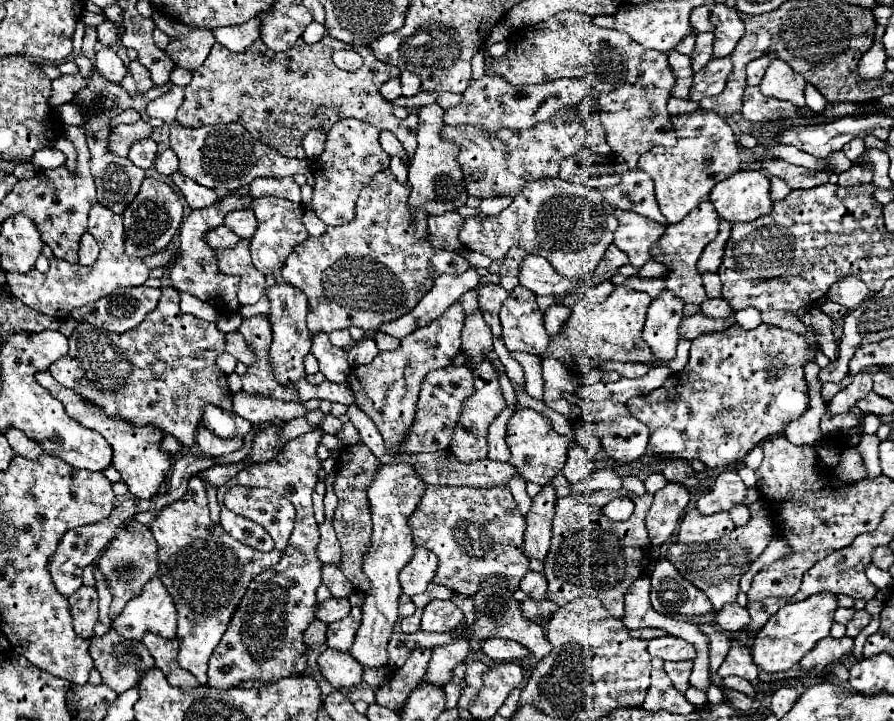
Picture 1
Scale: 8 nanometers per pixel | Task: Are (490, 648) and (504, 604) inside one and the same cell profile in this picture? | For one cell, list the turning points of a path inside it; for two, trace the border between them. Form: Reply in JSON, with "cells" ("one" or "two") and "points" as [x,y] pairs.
{"cells":"two","points":[[482,646],[492,638],[510,639],[516,641],[517,643],[520,643],[521,645],[523,645],[523,647],[529,649],[532,655]]}

